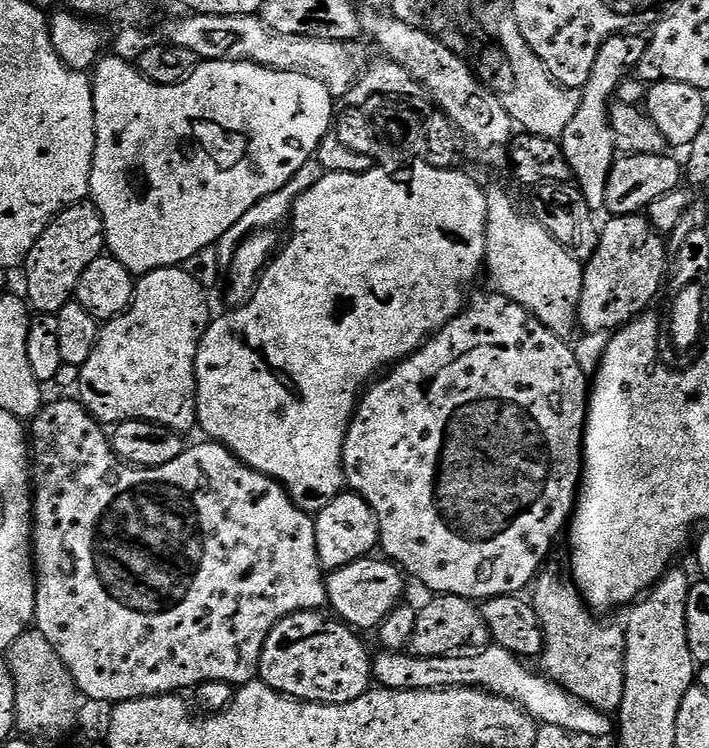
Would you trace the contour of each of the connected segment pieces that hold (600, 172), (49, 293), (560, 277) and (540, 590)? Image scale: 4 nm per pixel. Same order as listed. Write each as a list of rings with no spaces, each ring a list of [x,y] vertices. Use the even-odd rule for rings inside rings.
[[[617,34],[604,41],[598,50],[598,58],[594,58],[594,70],[583,86],[577,113],[570,119],[565,132],[559,136],[562,154],[566,154],[572,170],[572,180],[594,210],[604,208],[612,164],[618,155],[618,141],[616,131],[612,129],[610,105],[617,95],[619,85],[640,62],[640,52],[632,49],[632,44],[626,37],[627,35]]]
[[[91,202],[72,204],[59,216],[54,217],[46,230],[34,242],[23,262],[24,288],[26,299],[33,309],[40,314],[55,314],[62,310],[76,294],[78,278],[82,270],[94,262],[105,251],[104,220],[100,211]]]
[[[500,188],[487,189],[488,229],[486,230],[486,272],[496,279],[499,295],[508,296],[543,322],[561,340],[571,341],[580,319],[580,299],[584,293],[584,269],[581,261],[542,227],[531,215],[519,212]]]
[[[541,571],[531,585],[530,603],[538,614],[540,625],[544,631],[543,671],[549,680],[562,685],[570,694],[574,694],[582,702],[592,708],[609,714],[615,713],[624,697],[624,628],[621,625],[607,624],[580,594],[571,579],[563,580],[556,572]]]

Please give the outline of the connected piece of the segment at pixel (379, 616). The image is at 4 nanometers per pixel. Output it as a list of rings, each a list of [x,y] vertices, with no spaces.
[[[365,558],[355,560],[341,568],[333,568],[327,573],[328,604],[331,611],[343,623],[353,629],[360,628],[379,629],[380,624],[401,603],[404,596],[405,573],[401,572],[395,564],[387,559]]]

